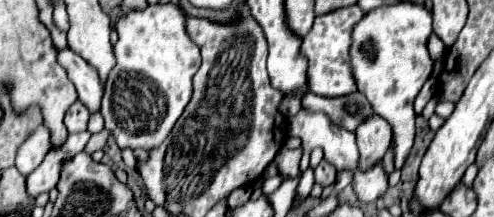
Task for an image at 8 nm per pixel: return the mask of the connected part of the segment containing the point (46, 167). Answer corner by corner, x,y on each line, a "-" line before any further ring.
88,131
74,133
74,135
68,135
68,139
62,145
56,145
51,149
44,157
44,161
40,163
40,167
26,177
28,193
32,197
38,197
40,193
54,189
59,181
62,165
70,161
76,153
80,153
88,143
88,139
90,139

